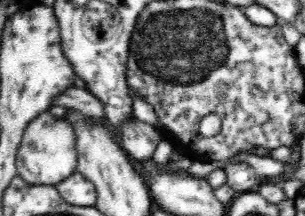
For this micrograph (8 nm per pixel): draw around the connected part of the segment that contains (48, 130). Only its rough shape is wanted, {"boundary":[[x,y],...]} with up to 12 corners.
{"boundary":[[49,111],[25,128],[20,178],[57,186],[77,172],[73,125]]}

